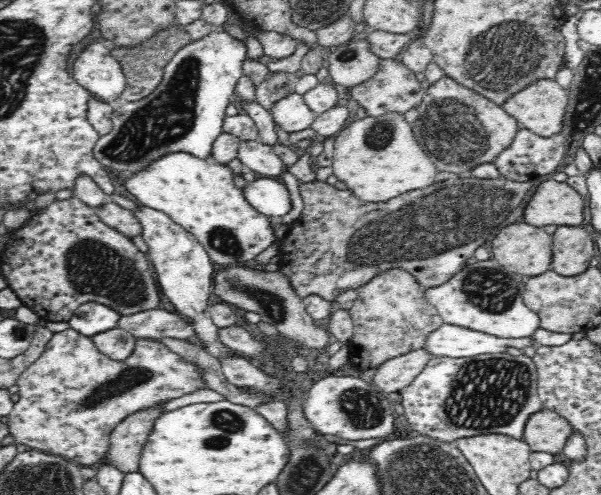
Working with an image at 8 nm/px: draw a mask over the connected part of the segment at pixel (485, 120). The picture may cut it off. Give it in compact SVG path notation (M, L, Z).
M445 75L432 83L417 106L418 120L412 131L420 147L438 172L466 175L473 167L493 163L513 143L518 131L518 122L502 106L493 100L459 84Z

